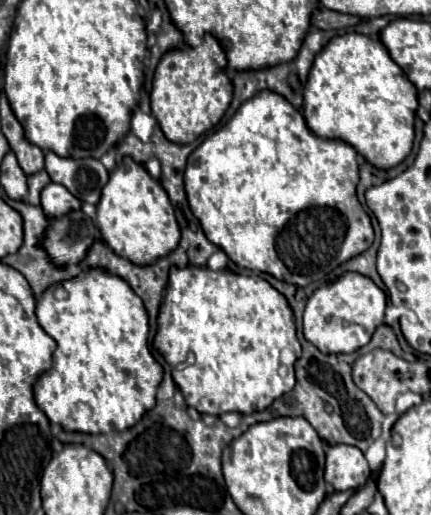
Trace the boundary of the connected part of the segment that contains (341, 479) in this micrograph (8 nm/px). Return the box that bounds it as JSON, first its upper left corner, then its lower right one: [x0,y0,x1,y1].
[326,445,372,491]

